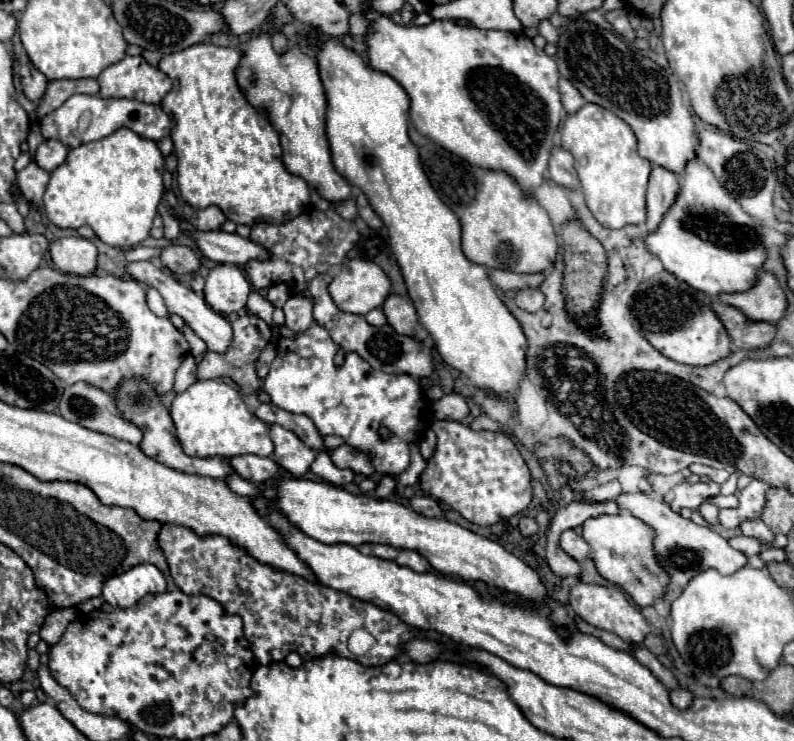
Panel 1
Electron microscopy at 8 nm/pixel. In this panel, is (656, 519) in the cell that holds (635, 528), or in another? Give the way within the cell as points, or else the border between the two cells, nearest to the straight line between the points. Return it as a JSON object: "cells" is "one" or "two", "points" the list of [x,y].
{"cells":"two","points":[[619,511],[630,512],[630,514],[640,518],[642,522],[645,522],[652,528],[653,547],[657,563],[668,574]]}

